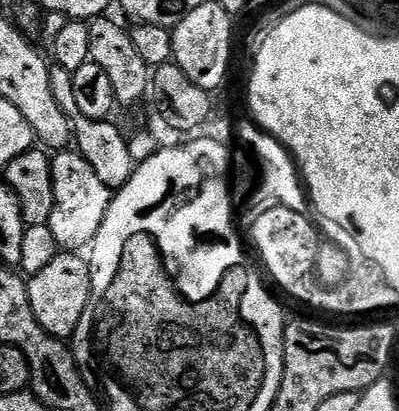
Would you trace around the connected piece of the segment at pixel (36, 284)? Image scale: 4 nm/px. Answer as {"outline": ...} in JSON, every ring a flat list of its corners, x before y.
{"outline":[[58,253,53,260,37,275,27,280,30,309,34,309,34,317,38,317,38,325,46,329,55,339,71,340,78,329,78,321,82,321,82,313,86,313,86,305,92,292,92,268,87,258,80,253]]}

